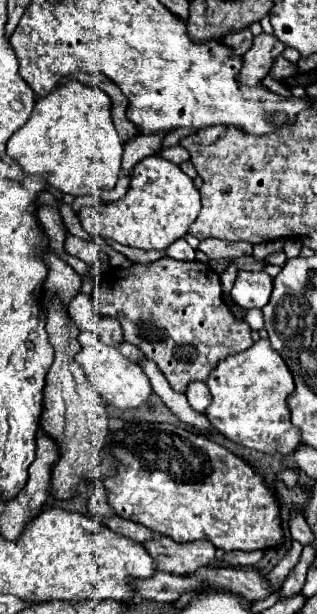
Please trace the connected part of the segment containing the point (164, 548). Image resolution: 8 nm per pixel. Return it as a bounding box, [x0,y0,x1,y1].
[143,534,216,576]

